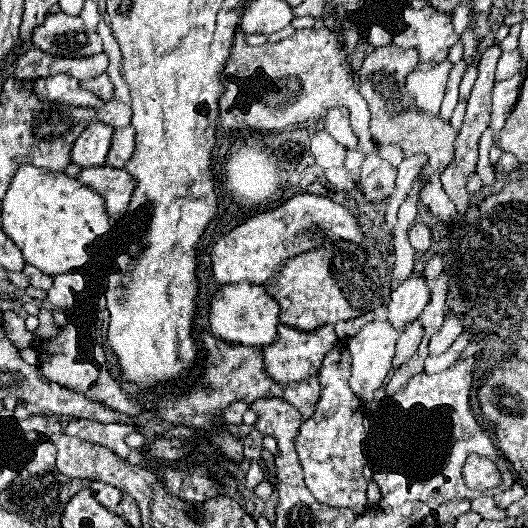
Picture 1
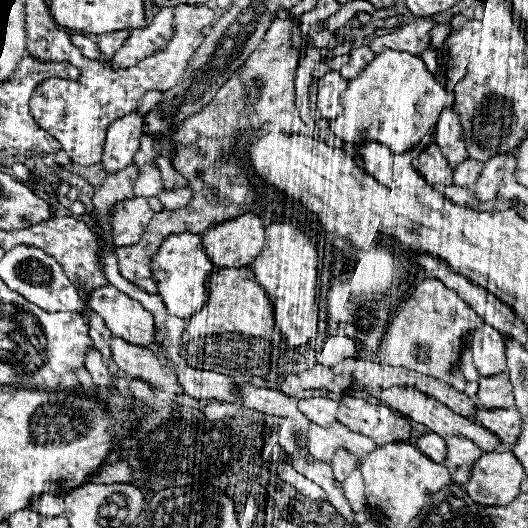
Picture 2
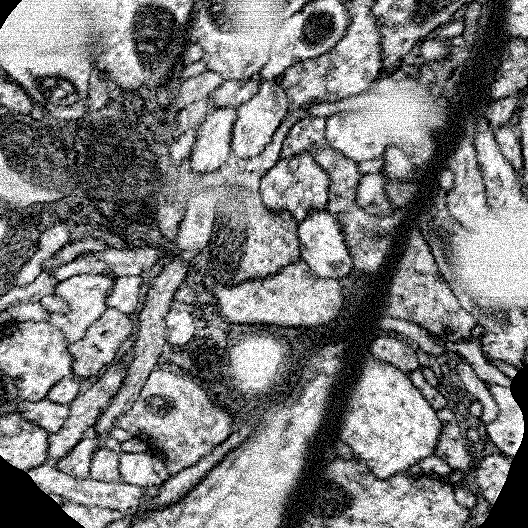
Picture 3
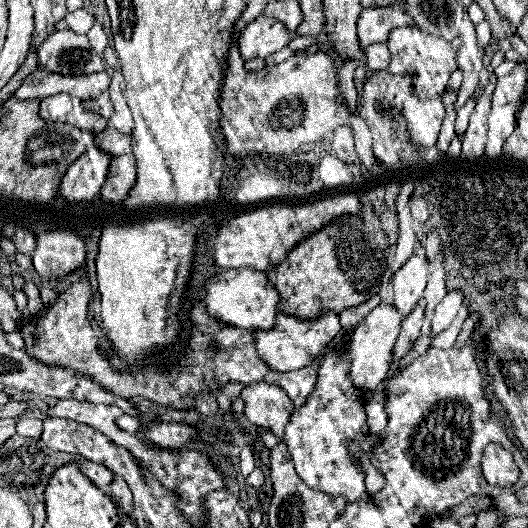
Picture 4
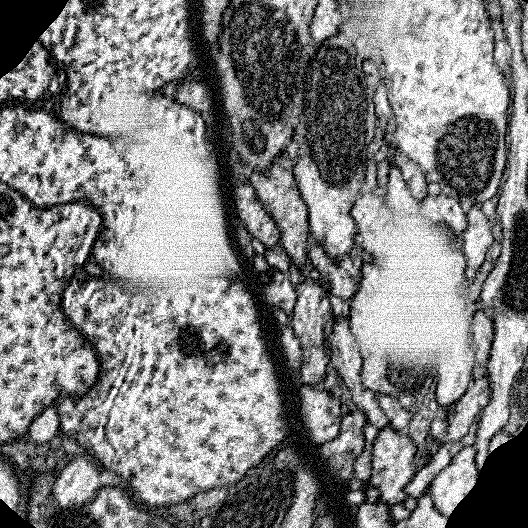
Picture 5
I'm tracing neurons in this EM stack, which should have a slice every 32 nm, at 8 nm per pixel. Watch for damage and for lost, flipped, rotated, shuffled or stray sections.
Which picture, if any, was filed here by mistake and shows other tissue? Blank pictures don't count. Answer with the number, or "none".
5

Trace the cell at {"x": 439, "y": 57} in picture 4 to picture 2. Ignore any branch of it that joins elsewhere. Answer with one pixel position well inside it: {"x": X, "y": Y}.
{"x": 398, "y": 480}

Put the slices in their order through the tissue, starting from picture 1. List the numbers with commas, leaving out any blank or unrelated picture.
1, 4, 3, 2

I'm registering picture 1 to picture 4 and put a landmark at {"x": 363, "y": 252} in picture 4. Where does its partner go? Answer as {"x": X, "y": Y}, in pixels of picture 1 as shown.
{"x": 356, "y": 270}

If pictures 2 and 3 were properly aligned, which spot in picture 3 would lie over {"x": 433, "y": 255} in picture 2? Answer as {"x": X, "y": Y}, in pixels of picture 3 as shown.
{"x": 255, "y": 437}

